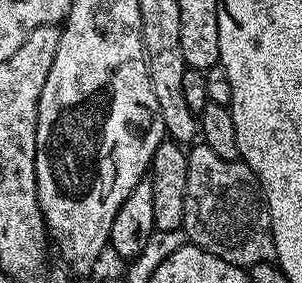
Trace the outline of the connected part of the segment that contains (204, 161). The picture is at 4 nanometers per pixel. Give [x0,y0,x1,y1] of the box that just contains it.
[183,143,275,267]

